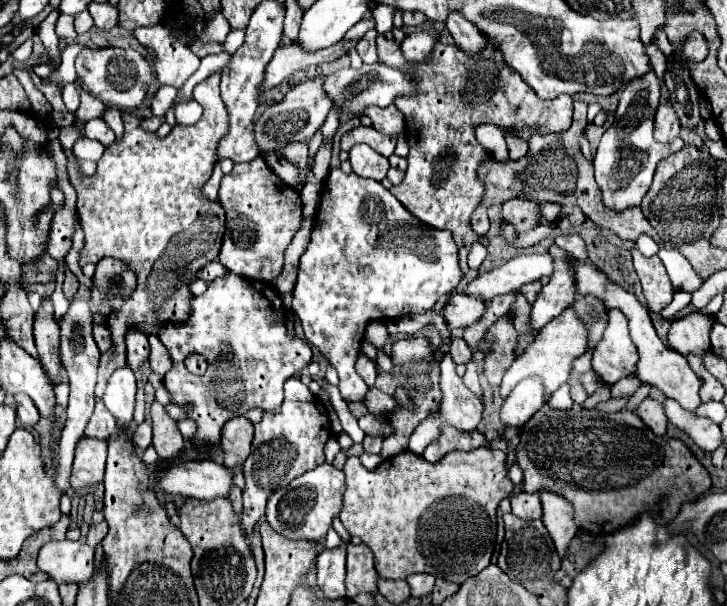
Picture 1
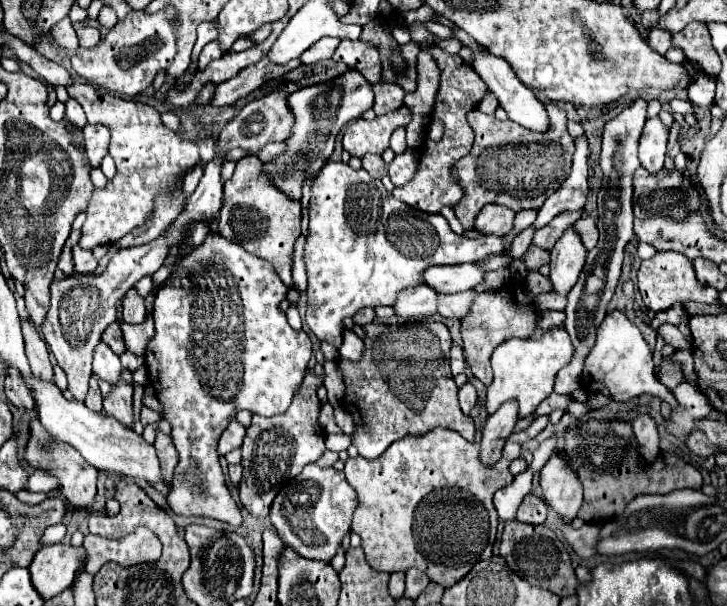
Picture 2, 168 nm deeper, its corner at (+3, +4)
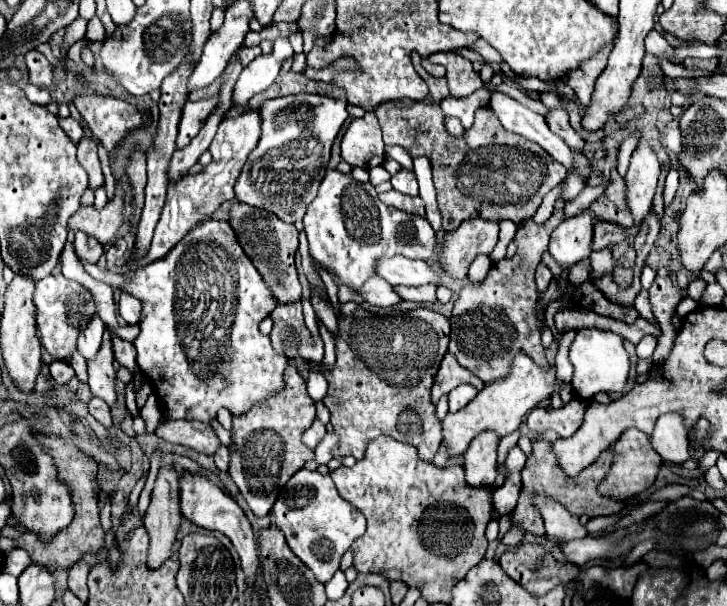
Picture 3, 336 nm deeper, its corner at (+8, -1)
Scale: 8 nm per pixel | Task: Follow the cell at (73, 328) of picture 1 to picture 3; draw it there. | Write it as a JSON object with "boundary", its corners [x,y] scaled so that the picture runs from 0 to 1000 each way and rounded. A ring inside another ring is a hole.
{"boundary":[[[85,452],[66,455],[55,465],[50,465],[47,505],[50,505],[50,535],[52,535],[52,551],[55,551],[58,571],[69,584],[85,584],[83,597],[96,601],[99,581],[105,581],[105,558],[107,558],[110,545],[116,545],[116,538],[121,535],[121,525],[127,525],[127,518],[132,518],[132,498],[127,492],[127,482],[116,479],[116,472],[88,459]]]}

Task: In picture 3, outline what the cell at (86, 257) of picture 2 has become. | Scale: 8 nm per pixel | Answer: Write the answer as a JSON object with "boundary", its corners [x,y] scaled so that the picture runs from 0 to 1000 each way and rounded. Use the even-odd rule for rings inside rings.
{"boundary":[[[110,380],[105,383],[105,396],[102,396],[102,409],[105,409],[105,422],[116,432],[132,436],[135,426],[140,422],[140,403],[118,386],[113,386]]]}

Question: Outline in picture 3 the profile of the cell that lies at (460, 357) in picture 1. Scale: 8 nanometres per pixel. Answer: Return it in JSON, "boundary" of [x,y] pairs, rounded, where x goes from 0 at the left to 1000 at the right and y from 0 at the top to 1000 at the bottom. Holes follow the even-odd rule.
{"boundary":[[[613,584],[611,594],[608,594],[608,601],[605,601],[605,611],[602,611],[602,617],[600,617],[597,637],[594,637],[594,663],[600,667],[608,650],[616,650],[619,644],[624,644],[624,640],[627,640],[630,634],[635,634],[635,630],[644,630],[644,634],[655,637],[657,644],[666,640],[666,630],[663,630],[660,624],[655,624],[655,620],[649,620],[644,611],[638,611],[638,607],[627,597],[627,591],[624,591],[622,584]]]}

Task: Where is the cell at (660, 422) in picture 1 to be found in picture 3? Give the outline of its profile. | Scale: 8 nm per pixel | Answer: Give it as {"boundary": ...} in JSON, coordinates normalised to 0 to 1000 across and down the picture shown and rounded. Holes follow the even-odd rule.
{"boundary":[[[875,706],[861,710],[845,729],[845,769],[842,769],[839,782],[823,802],[825,805],[825,815],[836,815],[842,822],[856,825],[856,822],[867,822],[867,818],[875,818],[875,815],[886,812],[902,792],[908,762],[911,762],[911,756],[900,746],[900,739],[894,733],[894,723],[886,713],[880,713]]]}

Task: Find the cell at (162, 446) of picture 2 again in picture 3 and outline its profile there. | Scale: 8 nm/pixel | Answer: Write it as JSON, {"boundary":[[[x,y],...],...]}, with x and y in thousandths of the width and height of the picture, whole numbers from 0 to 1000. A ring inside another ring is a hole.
{"boundary":[[[226,759],[220,766],[209,809],[209,825],[198,858],[198,868],[204,868],[206,881],[206,937],[217,937],[228,921],[234,921],[248,858],[250,851],[245,835],[245,779],[239,776],[237,762]]]}

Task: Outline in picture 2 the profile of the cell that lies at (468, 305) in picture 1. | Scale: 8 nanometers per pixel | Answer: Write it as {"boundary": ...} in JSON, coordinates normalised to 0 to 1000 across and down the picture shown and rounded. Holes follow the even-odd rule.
{"boundary":[[[587,470],[563,474],[552,483],[546,483],[541,513],[554,530],[560,530],[560,526],[579,530],[582,523],[596,523],[601,517],[601,480],[590,477]]]}

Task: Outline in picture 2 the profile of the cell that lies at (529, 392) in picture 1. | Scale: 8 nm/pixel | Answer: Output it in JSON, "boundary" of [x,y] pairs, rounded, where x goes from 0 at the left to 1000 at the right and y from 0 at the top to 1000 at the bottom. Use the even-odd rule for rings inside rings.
{"boundary":[[[700,662],[689,668],[678,685],[673,685],[667,705],[664,705],[664,724],[662,724],[662,764],[681,767],[689,757],[689,744],[700,718],[706,715],[706,705],[711,698],[711,665]]]}

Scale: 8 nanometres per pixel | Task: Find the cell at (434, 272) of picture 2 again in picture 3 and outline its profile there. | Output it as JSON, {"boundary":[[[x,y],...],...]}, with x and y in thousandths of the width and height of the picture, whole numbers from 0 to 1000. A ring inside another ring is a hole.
{"boundary":[[[556,422],[523,429],[520,452],[539,472],[605,472],[602,449],[583,429],[564,429]]]}

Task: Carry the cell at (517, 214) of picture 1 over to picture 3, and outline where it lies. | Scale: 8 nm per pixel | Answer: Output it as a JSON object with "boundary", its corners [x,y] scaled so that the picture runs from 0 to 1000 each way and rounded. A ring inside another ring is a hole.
{"boundary":[[[663,360],[635,366],[627,383],[613,386],[605,432],[622,459],[638,459],[655,419],[674,419],[682,399],[685,366],[666,366]]]}

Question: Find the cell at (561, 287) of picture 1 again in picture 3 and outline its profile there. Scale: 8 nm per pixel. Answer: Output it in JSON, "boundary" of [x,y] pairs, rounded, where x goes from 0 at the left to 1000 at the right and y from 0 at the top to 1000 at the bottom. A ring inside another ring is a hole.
{"boundary":[[[803,350],[798,356],[776,363],[759,383],[754,416],[759,419],[759,426],[770,436],[770,442],[776,449],[781,449],[781,442],[790,439],[792,432],[812,422],[812,416],[814,416],[814,409],[812,409],[814,370],[817,370],[817,360],[809,350]]]}

